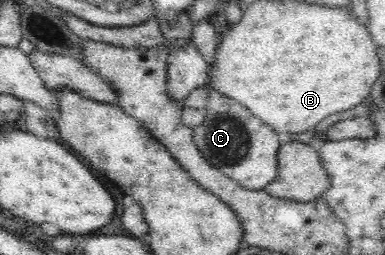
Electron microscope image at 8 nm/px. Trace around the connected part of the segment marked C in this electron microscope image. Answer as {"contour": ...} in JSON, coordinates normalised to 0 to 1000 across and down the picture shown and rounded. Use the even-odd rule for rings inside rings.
{"contour":[[[530,349],[543,361],[535,471],[504,502],[504,561],[530,620],[584,690],[636,741],[673,749],[722,686],[719,604],[738,541],[706,518],[696,486],[681,486],[681,471],[655,455],[613,392],[582,380],[566,357]]]}

